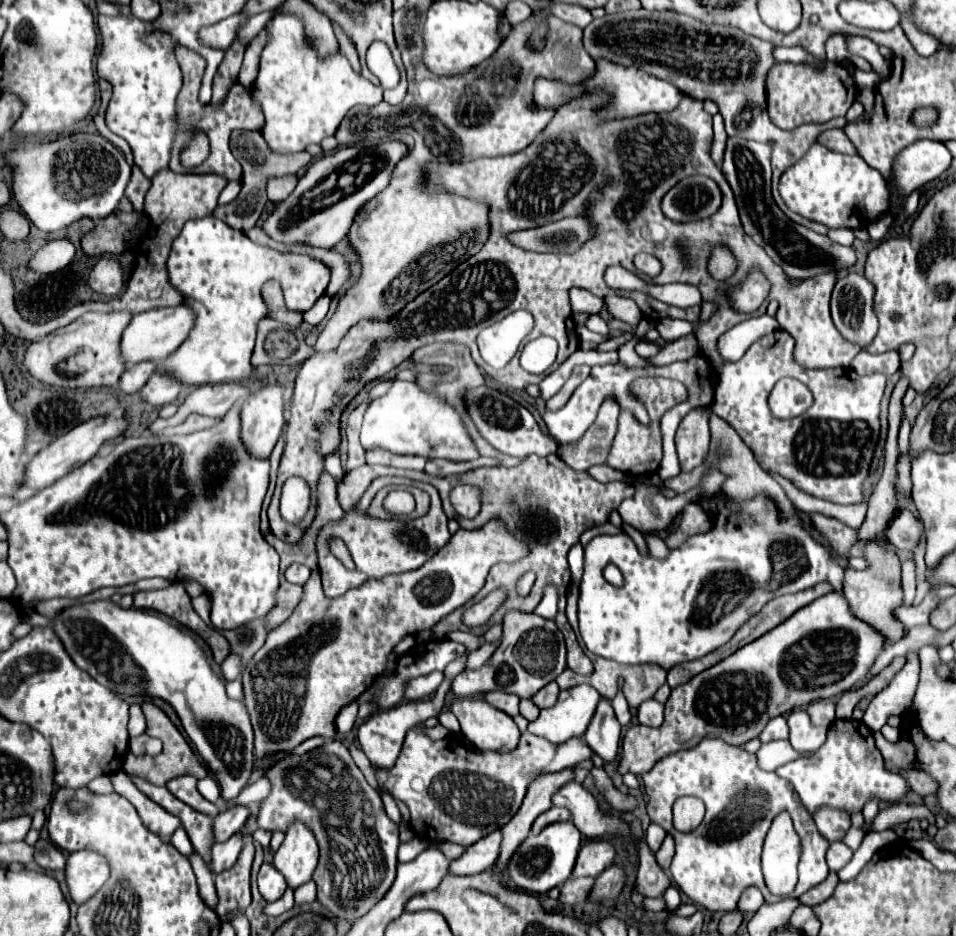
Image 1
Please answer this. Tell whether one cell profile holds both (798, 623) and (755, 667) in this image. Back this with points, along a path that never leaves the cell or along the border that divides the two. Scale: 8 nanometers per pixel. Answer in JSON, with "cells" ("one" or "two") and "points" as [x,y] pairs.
{"cells":"one","points":[[777,647]]}

